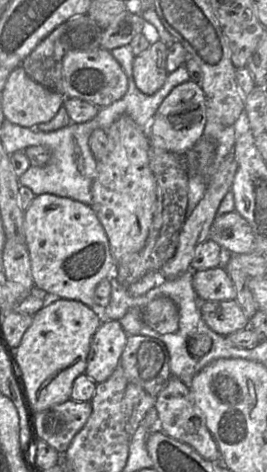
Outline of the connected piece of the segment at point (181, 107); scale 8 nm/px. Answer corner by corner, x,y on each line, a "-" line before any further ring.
184,82
170,92
153,116
148,126
150,145
176,154
187,154
203,137
206,122
206,99
200,83

